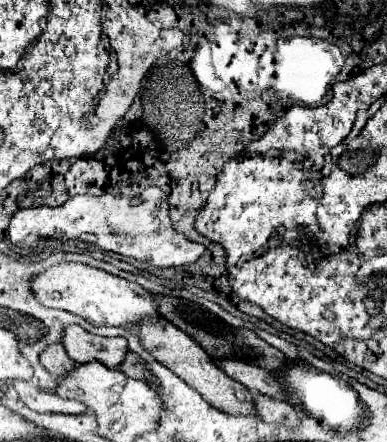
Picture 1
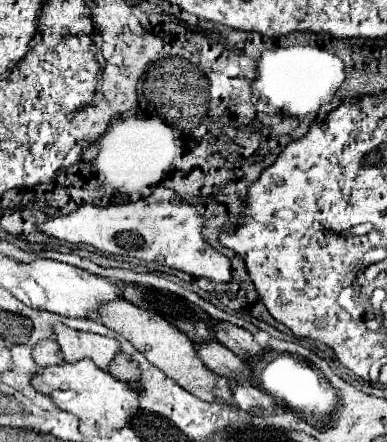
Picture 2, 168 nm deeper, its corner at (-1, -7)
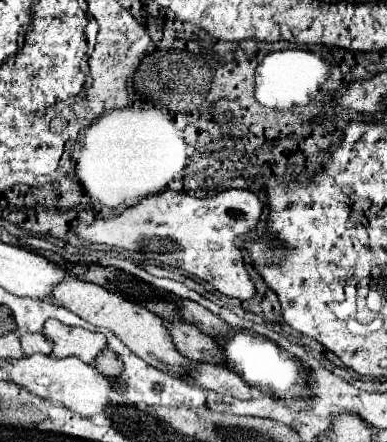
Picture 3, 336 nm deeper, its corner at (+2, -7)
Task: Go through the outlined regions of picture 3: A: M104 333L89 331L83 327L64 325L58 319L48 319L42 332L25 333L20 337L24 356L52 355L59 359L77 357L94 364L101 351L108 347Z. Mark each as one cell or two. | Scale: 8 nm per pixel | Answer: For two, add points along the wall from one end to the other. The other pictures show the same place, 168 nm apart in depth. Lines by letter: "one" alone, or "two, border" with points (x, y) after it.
A: two, border (41, 332), (52, 341), (52, 354)

